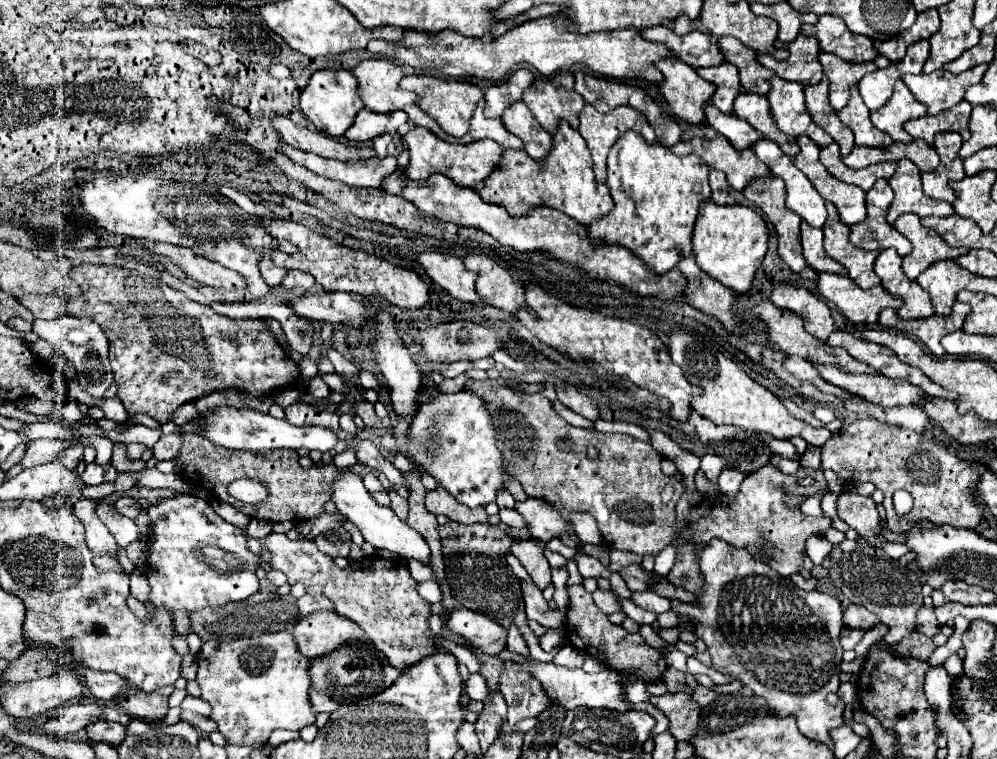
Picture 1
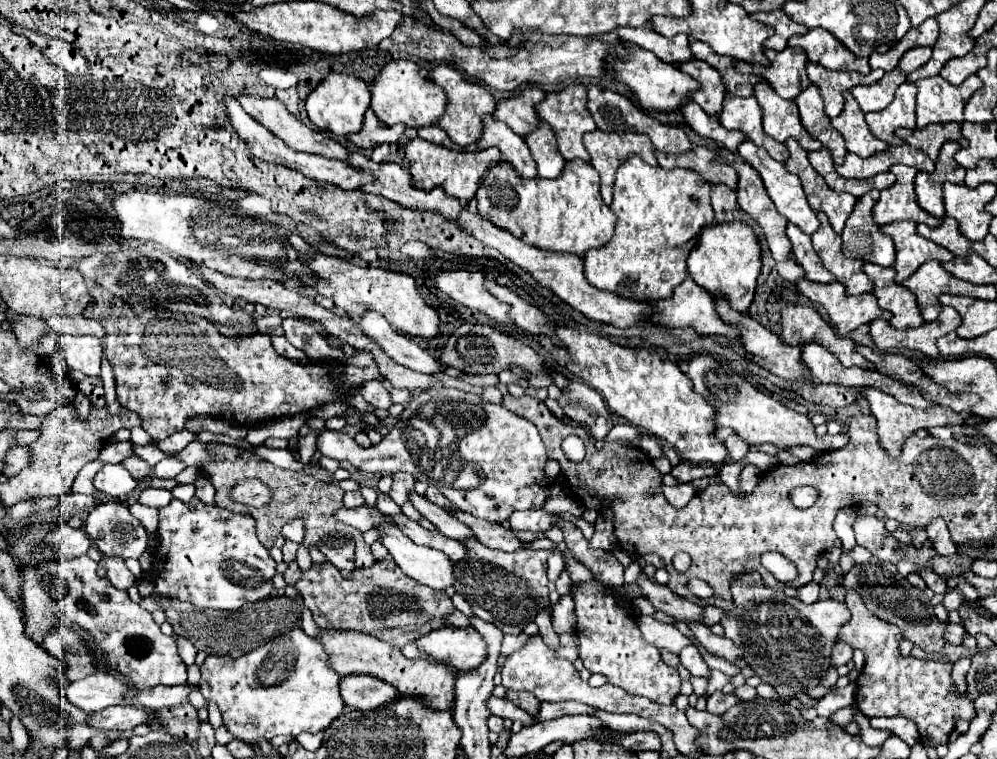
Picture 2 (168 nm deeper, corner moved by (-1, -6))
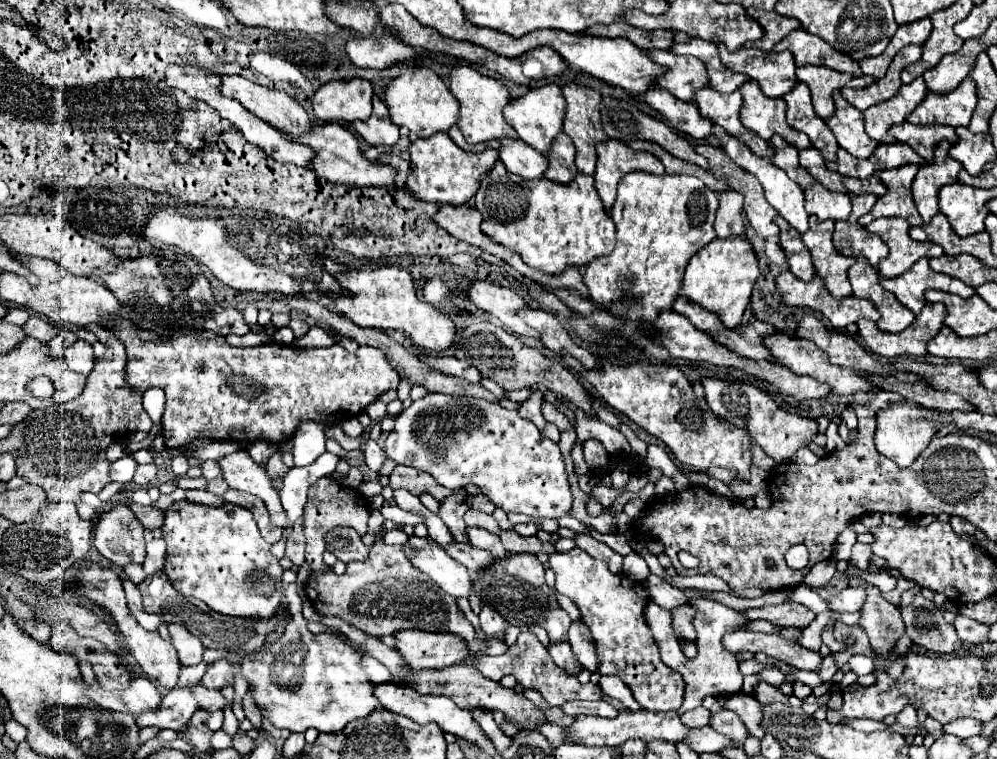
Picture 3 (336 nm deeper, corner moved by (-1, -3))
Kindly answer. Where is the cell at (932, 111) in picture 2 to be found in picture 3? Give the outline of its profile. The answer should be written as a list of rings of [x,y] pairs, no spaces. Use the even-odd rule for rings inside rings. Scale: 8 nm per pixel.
[[[966,77],[954,91],[940,95],[928,91],[924,101],[916,107],[914,115],[920,125],[940,123],[950,127],[968,127],[972,111],[976,107],[976,83],[972,77]]]

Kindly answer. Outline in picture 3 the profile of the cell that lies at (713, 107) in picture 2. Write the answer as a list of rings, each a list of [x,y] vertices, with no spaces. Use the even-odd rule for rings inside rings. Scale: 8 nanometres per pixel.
[[[648,51],[650,59],[668,65],[670,75],[662,75],[660,87],[682,101],[692,101],[696,91],[708,87],[708,71],[700,59],[674,55],[672,51]]]

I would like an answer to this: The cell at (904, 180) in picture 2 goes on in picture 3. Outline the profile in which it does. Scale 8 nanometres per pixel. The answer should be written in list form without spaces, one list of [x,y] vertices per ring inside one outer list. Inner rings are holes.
[[[902,165],[894,169],[882,169],[876,175],[886,183],[888,191],[878,197],[874,209],[860,217],[860,225],[868,225],[878,217],[904,217],[910,225],[922,225],[922,217],[914,207],[912,199],[912,181],[918,171],[918,165]]]

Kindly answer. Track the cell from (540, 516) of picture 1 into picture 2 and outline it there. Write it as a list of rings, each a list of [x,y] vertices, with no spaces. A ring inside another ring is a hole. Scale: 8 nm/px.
[[[556,516],[556,524],[564,532],[564,542],[568,546],[568,552],[574,554],[578,562],[588,566],[596,580],[600,580],[608,588],[620,588],[624,584],[624,566],[616,560],[612,552],[594,550],[582,536],[580,528],[574,526],[572,522],[564,522]]]

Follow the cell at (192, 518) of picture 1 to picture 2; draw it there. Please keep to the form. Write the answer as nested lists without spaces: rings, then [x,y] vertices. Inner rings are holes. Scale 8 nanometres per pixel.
[[[194,498],[192,502],[180,502],[180,500],[172,500],[168,506],[160,508],[160,526],[158,526],[158,534],[160,534],[160,542],[162,546],[158,548],[158,566],[156,566],[156,594],[154,596],[148,596],[140,602],[140,606],[144,610],[156,610],[156,602],[160,596],[164,598],[178,598],[178,600],[186,600],[198,608],[214,608],[214,610],[238,610],[244,602],[258,602],[258,600],[266,600],[272,590],[274,590],[274,584],[272,584],[272,578],[278,574],[276,572],[276,562],[274,558],[270,556],[270,552],[260,544],[260,540],[256,538],[256,530],[254,530],[254,518],[250,514],[236,514],[236,512],[230,512],[226,508],[218,508],[218,506],[210,506],[210,504],[204,504],[202,500]]]

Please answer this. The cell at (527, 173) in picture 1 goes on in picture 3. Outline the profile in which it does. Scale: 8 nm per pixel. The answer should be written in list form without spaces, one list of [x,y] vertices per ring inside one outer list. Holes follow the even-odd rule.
[[[498,161],[482,179],[474,199],[484,217],[482,231],[496,243],[520,253],[524,263],[548,275],[562,273],[568,265],[582,267],[614,249],[614,223],[602,205],[594,179],[580,171],[570,183],[554,183],[544,177],[526,181],[508,173],[504,163]]]

